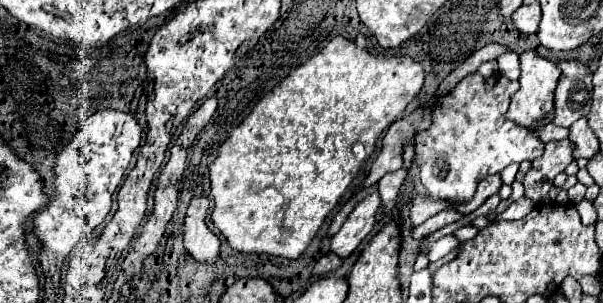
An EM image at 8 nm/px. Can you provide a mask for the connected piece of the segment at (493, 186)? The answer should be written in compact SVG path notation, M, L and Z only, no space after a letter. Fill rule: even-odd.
M497 173L497 175L491 175L491 177L487 177L487 179L483 179L483 181L477 185L477 193L473 195L473 199L471 199L465 207L457 207L457 211L461 211L463 215L469 215L469 213L475 211L477 207L481 207L487 197L499 193L501 185L503 185L503 181L501 181L501 175L499 175L499 173Z

